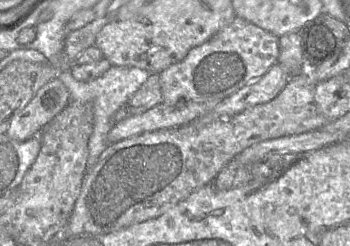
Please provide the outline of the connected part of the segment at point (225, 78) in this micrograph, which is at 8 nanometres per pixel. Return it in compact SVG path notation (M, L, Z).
M236 16L211 39L192 48L182 61L159 74L162 103L170 106L183 105L187 101L220 103L264 75L277 63L278 56L277 36Z

